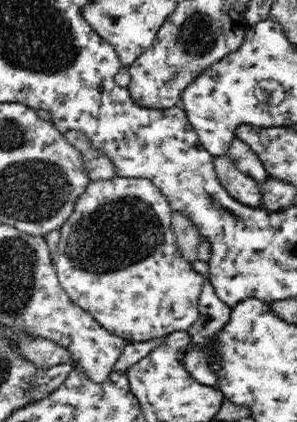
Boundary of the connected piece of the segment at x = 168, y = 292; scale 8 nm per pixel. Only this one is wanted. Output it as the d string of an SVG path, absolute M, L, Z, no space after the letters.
M115 176L108 180L99 180L91 182L77 198L74 210L67 218L67 221L59 227L60 240L54 261L57 277L63 290L69 295L70 299L79 305L84 311L87 311L94 319L110 333L122 337L127 343L146 342L159 337L167 337L175 331L188 331L199 316L199 297L204 286L205 275L197 273L191 262L183 259L178 248L176 237L171 225L174 210L171 209L166 195L153 184L150 179L128 178Z

